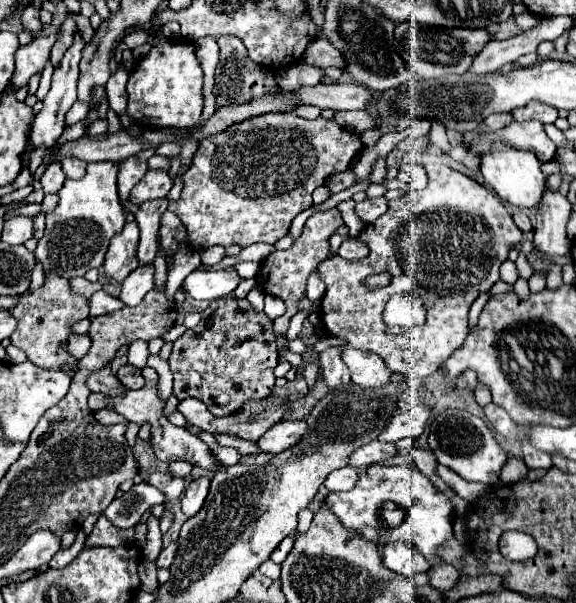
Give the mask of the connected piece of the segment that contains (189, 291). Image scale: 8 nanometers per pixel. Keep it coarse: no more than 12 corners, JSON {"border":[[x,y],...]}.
{"border":[[193,270],[183,292],[217,300],[237,288],[237,272]]}

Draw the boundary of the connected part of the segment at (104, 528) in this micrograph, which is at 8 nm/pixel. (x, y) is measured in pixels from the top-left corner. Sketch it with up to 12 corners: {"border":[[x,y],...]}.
{"border":[[103,514],[85,548],[129,546],[135,530],[115,528]]}

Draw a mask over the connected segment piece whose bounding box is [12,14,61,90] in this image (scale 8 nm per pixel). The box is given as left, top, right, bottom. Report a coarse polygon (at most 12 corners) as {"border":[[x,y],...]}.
{"border":[[61,14],[45,34],[35,36],[15,52],[15,90],[45,68],[55,42]]}

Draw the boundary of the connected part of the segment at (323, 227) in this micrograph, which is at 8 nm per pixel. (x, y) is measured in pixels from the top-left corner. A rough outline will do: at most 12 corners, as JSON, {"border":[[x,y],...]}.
{"border":[[337,208],[315,212],[289,250],[269,254],[259,288],[287,304],[273,321],[286,338],[309,274],[329,256],[343,224]]}

